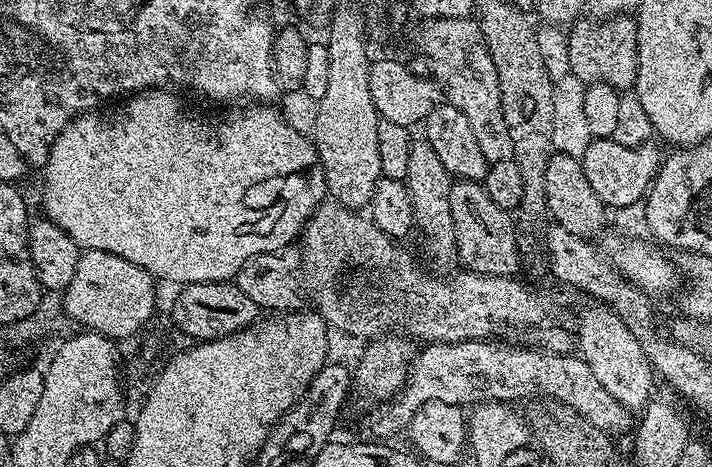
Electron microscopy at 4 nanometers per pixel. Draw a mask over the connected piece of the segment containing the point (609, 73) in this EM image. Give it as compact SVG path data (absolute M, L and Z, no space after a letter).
M621 14L607 18L577 20L567 29L571 75L583 80L585 85L608 84L617 90L628 90L636 83L638 74L638 34L636 20L631 15Z

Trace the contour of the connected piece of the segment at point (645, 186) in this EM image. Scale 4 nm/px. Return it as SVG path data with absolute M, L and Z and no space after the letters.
M611 138L593 139L592 145L582 158L584 173L590 186L594 186L594 194L602 198L609 209L617 210L630 204L639 204L647 197L648 189L652 187L657 172L660 171L662 155L655 148L655 143L649 142L639 148L619 145Z

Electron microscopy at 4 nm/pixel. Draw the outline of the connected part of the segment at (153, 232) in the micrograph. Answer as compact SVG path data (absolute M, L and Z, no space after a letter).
M164 88L145 90L129 95L123 102L117 103L120 104L117 108L112 108L109 112L89 110L75 116L52 143L48 161L42 166L42 172L44 172L43 215L58 226L62 226L62 230L66 230L66 234L70 234L70 238L74 238L74 242L79 244L81 249L106 250L118 258L126 258L126 262L134 262L134 266L142 266L142 270L155 276L157 281L173 280L176 286L211 280L228 282L250 258L289 247L293 243L292 239L295 236L297 239L301 235L308 219L320 207L322 197L326 192L323 183L316 182L316 184L308 185L306 181L300 180L296 188L284 188L283 182L280 181L288 180L291 176L306 171L307 168L315 169L318 164L316 146L305 133L304 137L294 125L287 124L283 114L275 112L267 103L249 103L239 110L229 111L232 112L229 116L187 116L180 109L180 104L172 92L175 91Z

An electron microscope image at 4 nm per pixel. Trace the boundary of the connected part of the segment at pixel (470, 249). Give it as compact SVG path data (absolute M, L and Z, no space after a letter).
M453 181L450 214L454 223L455 255L467 271L489 275L517 275L520 266L518 236L513 216L494 203L479 181Z

